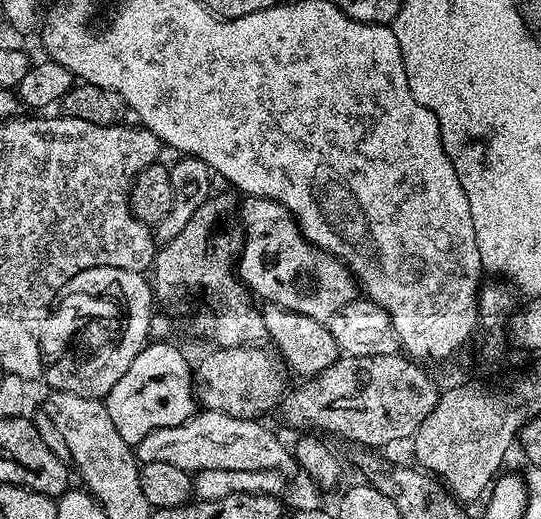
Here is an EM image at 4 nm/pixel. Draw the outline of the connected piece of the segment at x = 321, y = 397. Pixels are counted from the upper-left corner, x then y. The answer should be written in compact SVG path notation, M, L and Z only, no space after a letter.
M401 353L373 356L340 356L331 367L306 378L297 389L288 390L278 405L278 414L287 419L291 427L315 425L320 432L339 435L349 441L361 443L367 449L383 447L399 441L410 440L419 424L427 419L435 407L441 391L432 377L427 375L416 360Z

